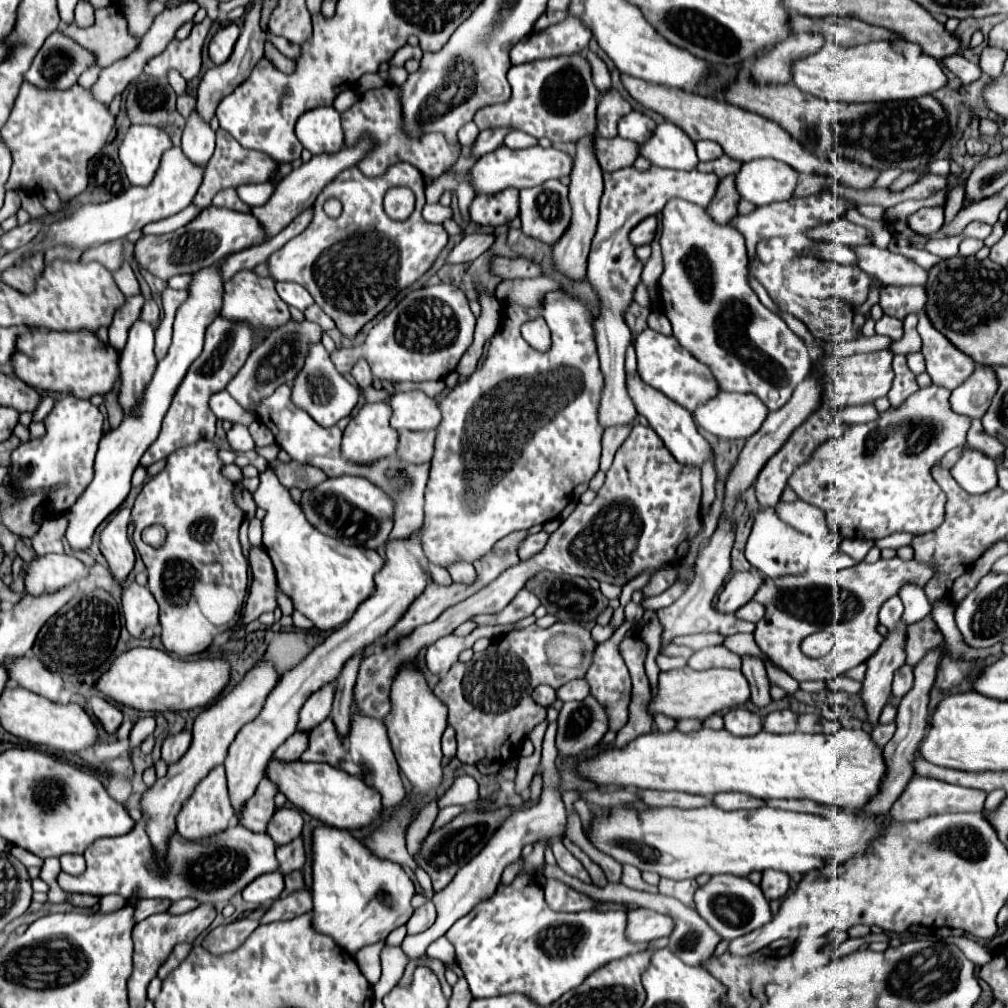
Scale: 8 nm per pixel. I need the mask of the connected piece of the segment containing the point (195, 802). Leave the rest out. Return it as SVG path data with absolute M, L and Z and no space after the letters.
M224 765L214 767L196 787L192 799L188 799L180 811L180 815L176 817L176 827L178 833L188 839L188 841L200 841L202 837L212 837L222 833L234 819L234 809L230 805L228 799L228 789L226 789L226 773L224 773Z

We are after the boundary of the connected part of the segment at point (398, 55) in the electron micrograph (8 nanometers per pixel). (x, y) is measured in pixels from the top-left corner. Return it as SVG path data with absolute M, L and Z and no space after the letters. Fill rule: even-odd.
M404 45L404 47L400 47L396 53L394 53L394 57L392 57L392 61L390 61L390 65L404 65L408 59L416 59L421 60L423 52L420 47L412 47L412 45Z

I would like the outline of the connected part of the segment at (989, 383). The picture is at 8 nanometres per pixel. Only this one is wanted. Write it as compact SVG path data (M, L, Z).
M978 365L974 373L952 391L950 397L952 409L966 417L980 419L988 411L996 389L998 389L998 379L994 369Z

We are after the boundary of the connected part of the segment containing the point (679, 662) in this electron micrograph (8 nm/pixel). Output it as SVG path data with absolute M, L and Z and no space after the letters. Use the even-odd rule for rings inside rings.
M658 655L656 663L658 663L660 671L668 671L668 669L684 667L684 665L686 665L686 659L680 659L680 657L666 657L666 655Z

